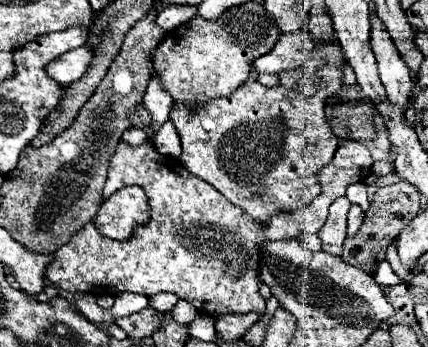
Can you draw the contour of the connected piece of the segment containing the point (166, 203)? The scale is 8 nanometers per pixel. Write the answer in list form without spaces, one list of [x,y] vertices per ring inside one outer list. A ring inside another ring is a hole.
[[[345,139],[339,143],[333,159],[329,165],[321,167],[317,173],[321,193],[303,209],[297,211],[283,211],[273,215],[267,223],[255,221],[251,215],[241,211],[239,207],[233,207],[233,203],[227,201],[213,185],[207,181],[199,179],[197,175],[189,173],[177,159],[159,155],[157,151],[151,149],[149,143],[143,143],[139,147],[131,147],[125,141],[119,143],[111,165],[109,165],[109,177],[103,189],[103,199],[107,199],[113,191],[125,187],[125,185],[143,185],[147,189],[147,197],[151,203],[151,225],[139,227],[139,235],[129,241],[115,241],[99,235],[95,231],[93,223],[87,223],[85,227],[79,229],[73,239],[57,249],[55,261],[51,267],[47,267],[47,279],[69,291],[81,291],[81,293],[117,293],[117,291],[129,291],[129,293],[141,293],[147,297],[159,295],[159,293],[175,293],[179,299],[187,301],[201,301],[201,303],[211,303],[211,305],[195,305],[207,315],[213,311],[235,311],[235,313],[249,313],[249,311],[259,311],[261,315],[265,313],[265,301],[259,295],[259,283],[257,283],[257,245],[267,239],[289,239],[289,237],[299,237],[303,231],[317,233],[319,227],[323,227],[327,219],[329,205],[339,197],[345,195],[345,189],[349,183],[363,181],[371,171],[373,159],[369,149],[361,141]]]

